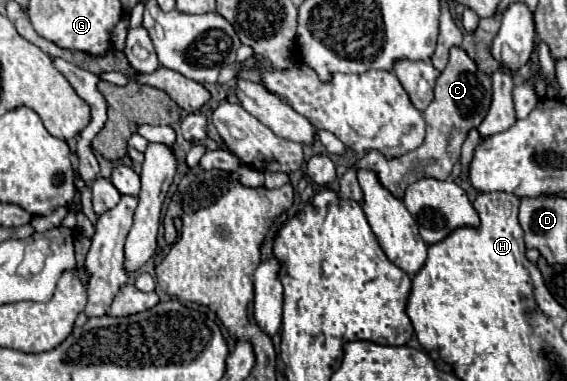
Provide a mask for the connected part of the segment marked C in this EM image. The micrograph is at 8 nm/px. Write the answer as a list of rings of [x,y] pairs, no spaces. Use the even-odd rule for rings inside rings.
[[[453,47],[449,53],[447,67],[437,77],[435,99],[423,111],[427,123],[427,137],[423,145],[395,159],[385,159],[379,151],[369,151],[363,159],[359,159],[353,167],[349,167],[343,173],[339,181],[339,197],[363,203],[363,191],[357,183],[357,169],[375,171],[381,185],[387,191],[391,191],[391,195],[395,195],[397,199],[403,199],[407,185],[413,185],[423,177],[433,177],[439,181],[449,179],[453,165],[459,163],[463,141],[467,139],[471,129],[479,127],[479,123],[487,115],[489,105],[491,105],[491,79],[483,71],[479,71],[475,61],[471,61],[461,47]]]

